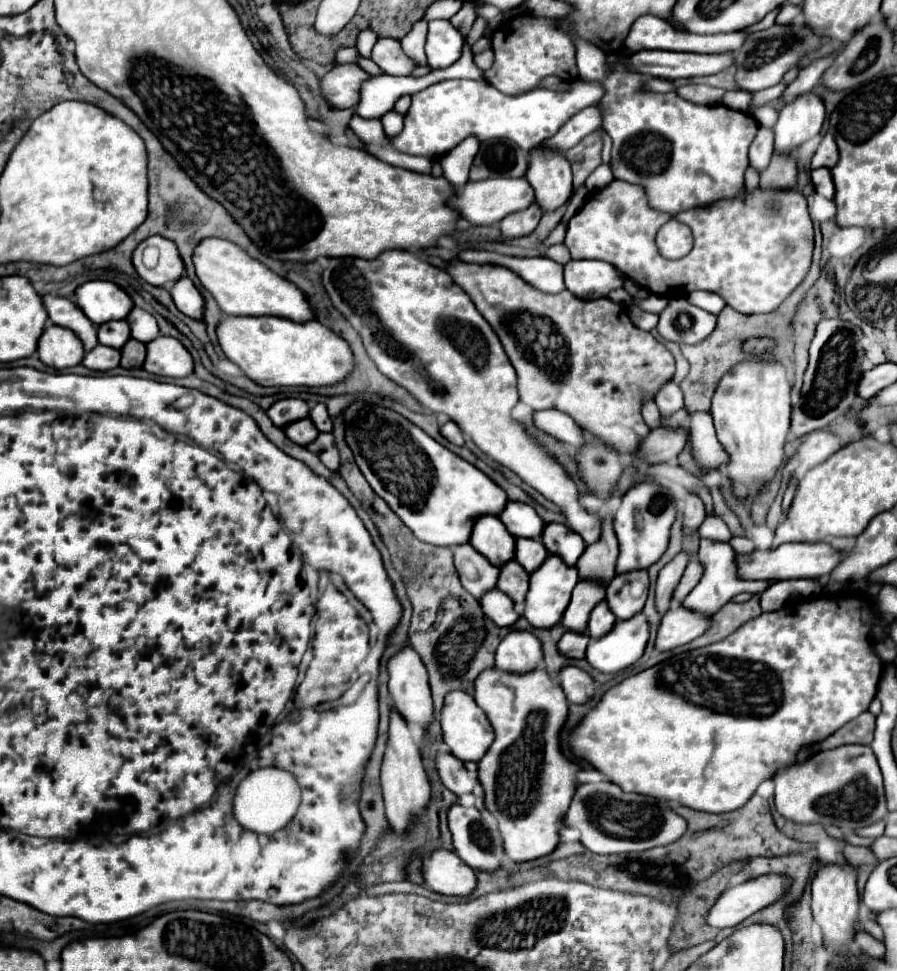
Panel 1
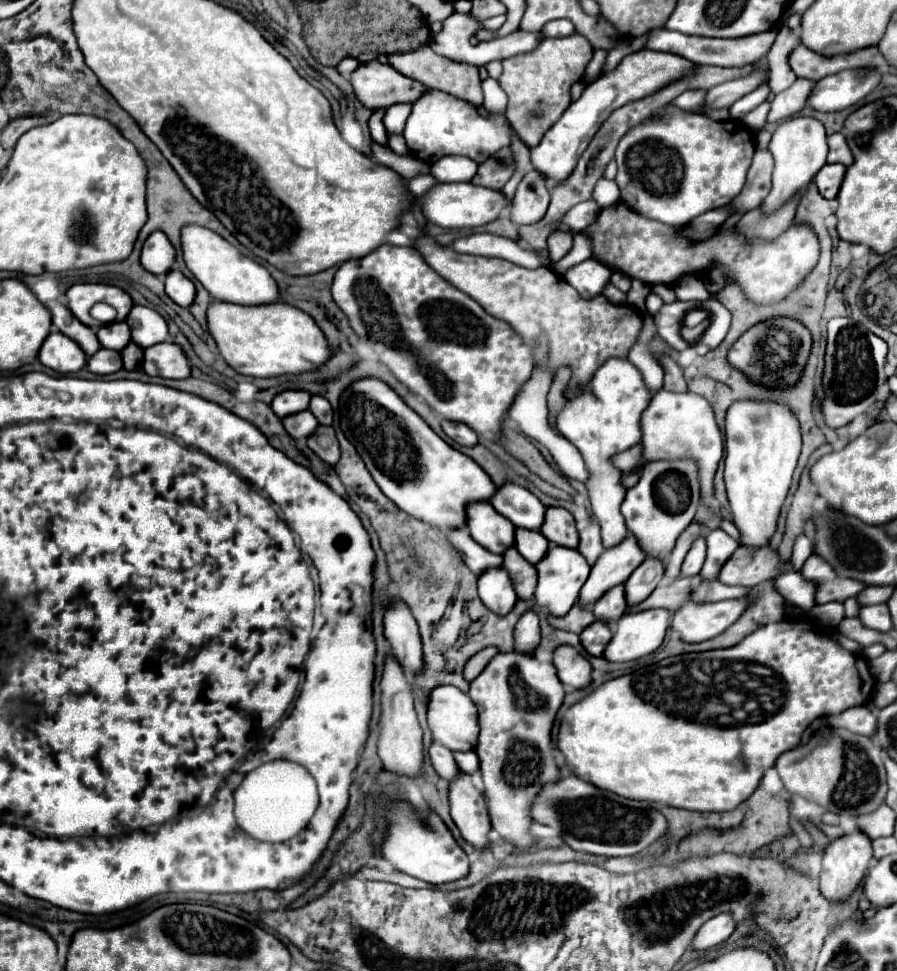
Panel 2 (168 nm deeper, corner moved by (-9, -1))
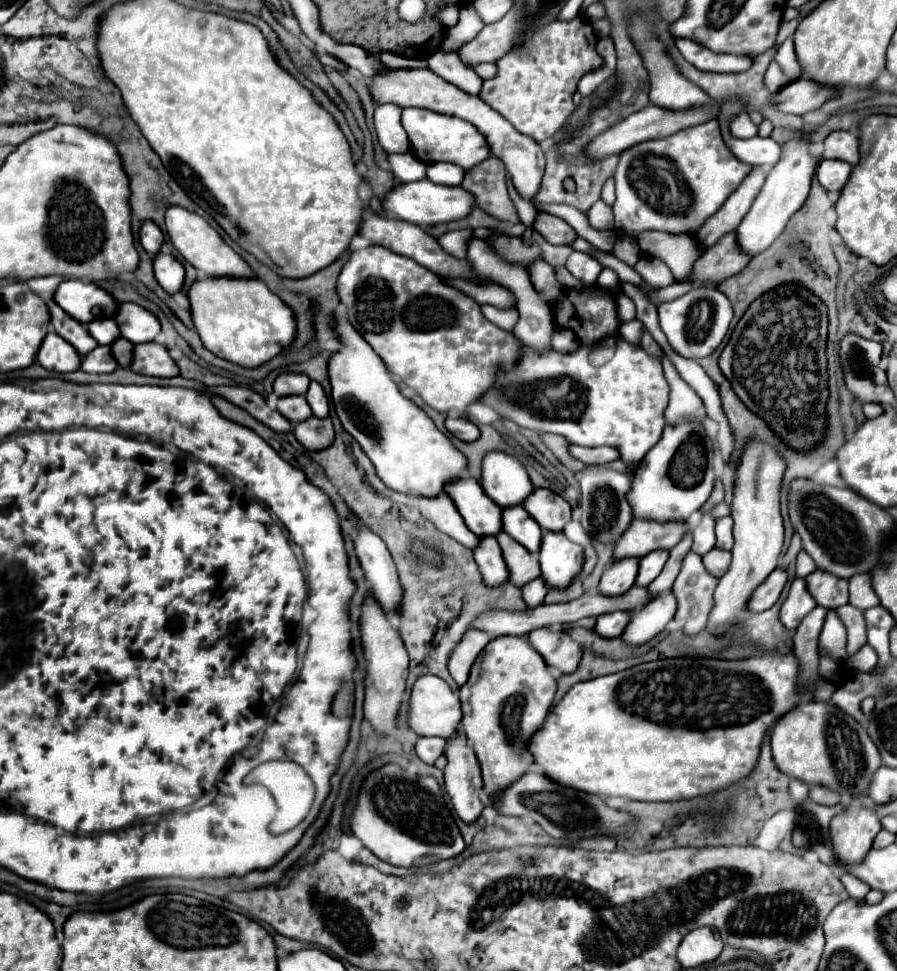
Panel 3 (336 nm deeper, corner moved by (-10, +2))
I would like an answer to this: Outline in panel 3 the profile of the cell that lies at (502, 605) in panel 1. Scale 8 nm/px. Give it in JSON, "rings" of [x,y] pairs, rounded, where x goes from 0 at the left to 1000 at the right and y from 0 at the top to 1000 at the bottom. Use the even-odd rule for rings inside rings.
{"rings":[[[537,552],[528,564],[528,577],[542,597],[542,601],[560,601],[566,597],[564,581],[560,581],[560,566],[551,552]]]}

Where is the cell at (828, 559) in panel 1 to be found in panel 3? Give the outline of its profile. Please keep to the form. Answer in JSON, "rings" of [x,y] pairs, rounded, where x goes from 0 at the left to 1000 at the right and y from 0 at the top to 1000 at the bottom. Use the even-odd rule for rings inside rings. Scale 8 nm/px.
{"rings":[[[794,564],[792,568],[787,568],[785,573],[783,573],[783,579],[785,579],[785,583],[787,583],[787,587],[794,591],[794,593],[798,593],[798,595],[803,595],[807,589],[809,589],[809,585],[814,583],[814,568],[807,568],[807,566],[803,566],[803,564]]]}

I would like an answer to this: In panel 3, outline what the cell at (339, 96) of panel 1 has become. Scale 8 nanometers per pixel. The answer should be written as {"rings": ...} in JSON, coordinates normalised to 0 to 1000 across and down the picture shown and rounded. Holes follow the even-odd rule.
{"rings":[[[439,72],[433,76],[424,76],[417,80],[412,95],[421,107],[435,105],[435,107],[444,107],[446,111],[453,111],[453,109],[475,111],[475,113],[484,113],[488,117],[508,119],[513,124],[524,126],[542,142],[546,159],[562,167],[577,200],[595,202],[595,198],[600,198],[600,189],[604,187],[604,173],[606,173],[606,157],[602,154],[600,146],[575,136],[575,132],[569,126],[564,126],[553,113],[548,113],[533,99],[524,99],[524,97],[515,95],[506,87],[486,78],[482,72]]]}

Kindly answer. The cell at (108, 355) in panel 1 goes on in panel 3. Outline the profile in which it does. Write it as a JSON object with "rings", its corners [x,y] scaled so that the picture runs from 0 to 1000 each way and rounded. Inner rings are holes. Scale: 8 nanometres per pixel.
{"rings":[[[109,356],[91,369],[89,379],[94,383],[103,383],[103,385],[120,385],[120,383],[127,383],[132,379],[132,373],[127,371],[123,356]]]}

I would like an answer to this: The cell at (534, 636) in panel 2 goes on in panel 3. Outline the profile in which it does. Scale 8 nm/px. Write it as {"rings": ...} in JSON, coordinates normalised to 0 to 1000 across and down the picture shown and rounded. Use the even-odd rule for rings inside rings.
{"rings":[[[604,593],[591,597],[589,601],[582,604],[582,612],[584,612],[584,620],[589,624],[602,624],[606,620],[606,614],[611,610],[611,601],[604,597]]]}

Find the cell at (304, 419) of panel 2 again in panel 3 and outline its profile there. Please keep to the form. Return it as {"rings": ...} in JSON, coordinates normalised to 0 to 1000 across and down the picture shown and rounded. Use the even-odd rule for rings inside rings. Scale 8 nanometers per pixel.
{"rings":[[[314,408],[310,410],[310,424],[323,430],[328,437],[346,430],[346,418],[339,408]]]}

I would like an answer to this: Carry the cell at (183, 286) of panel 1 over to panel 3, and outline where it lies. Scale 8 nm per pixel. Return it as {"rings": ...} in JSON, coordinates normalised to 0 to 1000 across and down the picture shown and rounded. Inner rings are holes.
{"rings":[[[176,260],[176,264],[172,264],[172,282],[174,282],[176,292],[187,303],[198,301],[205,292],[205,276],[192,262]]]}

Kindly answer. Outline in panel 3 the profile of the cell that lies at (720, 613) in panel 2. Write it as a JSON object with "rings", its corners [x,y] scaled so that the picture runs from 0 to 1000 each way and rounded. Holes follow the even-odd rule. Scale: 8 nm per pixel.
{"rings":[[[865,585],[856,595],[854,599],[849,599],[845,604],[845,608],[841,610],[841,614],[836,616],[836,622],[834,622],[834,630],[852,630],[856,628],[858,624],[863,624],[863,620],[867,618],[874,601],[878,597],[878,591],[876,587],[872,585]]]}

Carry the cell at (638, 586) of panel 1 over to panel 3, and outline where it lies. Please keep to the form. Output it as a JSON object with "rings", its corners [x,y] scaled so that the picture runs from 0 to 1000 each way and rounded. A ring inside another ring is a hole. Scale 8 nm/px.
{"rings":[[[729,566],[729,568],[722,568],[720,573],[716,573],[709,604],[722,604],[738,589],[745,573],[747,573],[745,566]]]}

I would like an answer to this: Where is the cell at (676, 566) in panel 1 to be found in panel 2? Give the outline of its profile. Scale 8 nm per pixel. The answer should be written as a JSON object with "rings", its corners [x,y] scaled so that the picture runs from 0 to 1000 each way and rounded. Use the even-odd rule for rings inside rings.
{"rings":[[[786,553],[777,555],[777,557],[773,559],[773,563],[768,565],[768,570],[766,570],[766,574],[764,574],[761,582],[759,582],[759,592],[761,592],[761,594],[773,594],[773,592],[777,592],[777,590],[781,588],[784,578],[786,578]]]}

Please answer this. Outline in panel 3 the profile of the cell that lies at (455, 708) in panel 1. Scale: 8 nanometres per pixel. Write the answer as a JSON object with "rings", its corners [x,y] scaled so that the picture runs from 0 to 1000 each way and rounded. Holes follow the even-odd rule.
{"rings":[[[468,696],[457,713],[457,731],[455,731],[455,750],[459,750],[466,758],[491,758],[502,760],[506,750],[515,739],[513,721],[506,717],[502,706],[488,696]]]}

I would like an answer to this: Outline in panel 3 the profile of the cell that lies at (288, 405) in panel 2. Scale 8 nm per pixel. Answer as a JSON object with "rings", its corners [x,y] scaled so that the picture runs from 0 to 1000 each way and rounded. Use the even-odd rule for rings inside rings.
{"rings":[[[317,383],[305,391],[305,406],[308,408],[326,408],[326,406],[339,406],[346,395],[346,389],[341,385],[328,385]]]}

